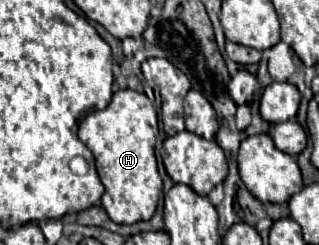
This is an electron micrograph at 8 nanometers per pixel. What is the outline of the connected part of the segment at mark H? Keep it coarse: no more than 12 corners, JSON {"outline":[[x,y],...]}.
{"outline":[[120,89],[78,129],[114,223],[156,213],[152,101]]}

